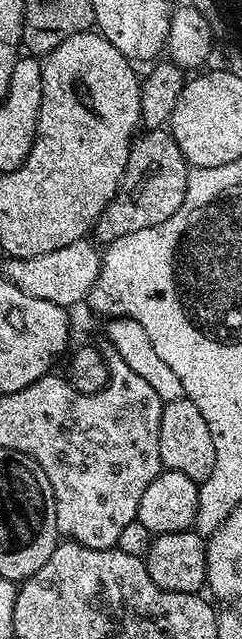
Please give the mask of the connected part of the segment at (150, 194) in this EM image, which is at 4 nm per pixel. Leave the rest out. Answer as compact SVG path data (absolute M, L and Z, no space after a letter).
M169 129L146 130L141 136L135 137L124 176L112 200L94 223L93 237L99 243L109 244L120 236L152 228L170 218L184 200L190 172L191 167L184 152L180 152L180 144L176 144Z

